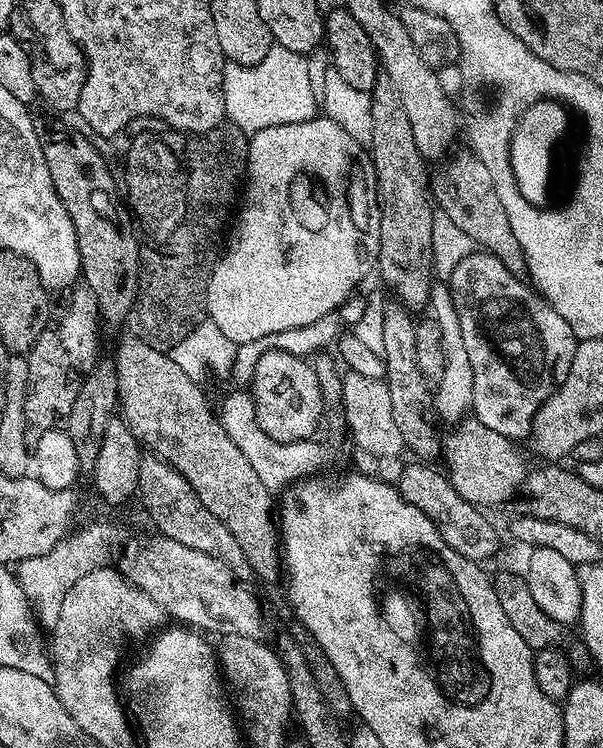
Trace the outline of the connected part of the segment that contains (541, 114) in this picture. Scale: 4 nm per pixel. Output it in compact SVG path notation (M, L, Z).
M540 100L521 113L512 132L511 170L519 192L531 204L545 205L550 194L552 180L552 156L556 142L561 138L568 124L567 109L559 101Z

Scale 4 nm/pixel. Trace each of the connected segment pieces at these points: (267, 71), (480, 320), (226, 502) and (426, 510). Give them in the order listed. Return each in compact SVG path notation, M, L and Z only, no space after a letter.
M273 50L254 66L247 68L231 62L224 66L224 114L230 123L247 134L266 130L266 126L282 126L290 122L306 122L318 116L318 88L312 85L307 55Z
M473 250L469 256L462 258L462 262L458 262L458 266L454 266L454 274L447 277L446 283L454 300L454 310L458 312L458 323L462 326L462 342L466 342L466 354L470 358L470 370L474 370L472 412L475 419L480 420L482 426L490 426L490 430L498 430L498 434L508 437L509 440L520 442L523 436L525 439L531 433L532 420L536 417L536 411L556 393L560 383L570 374L570 366L574 362L574 354L578 343L574 330L570 330L566 318L562 318L562 314L558 314L558 310L554 310L539 292L529 287L519 275L511 273L498 258L485 250Z
M125 336L119 342L114 359L118 410L134 438L186 478L202 504L237 539L258 580L281 579L282 552L271 489L226 434L219 415L204 397L203 387L172 362L167 351L146 346L136 336Z
M413 462L408 464L400 472L400 477L394 480L397 488L400 489L402 498L410 502L410 506L418 506L430 522L438 530L438 534L450 546L450 550L458 550L462 558L485 562L500 548L500 536L496 533L496 528L487 520L485 513L476 505L466 502L458 490L449 482L447 475L439 467L431 468L428 462Z

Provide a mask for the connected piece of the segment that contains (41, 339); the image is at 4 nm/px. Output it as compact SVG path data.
M49 330L38 334L38 342L26 353L28 381L26 382L26 418L36 430L60 428L70 418L70 410L78 399L82 383L81 369L66 355L59 331Z

